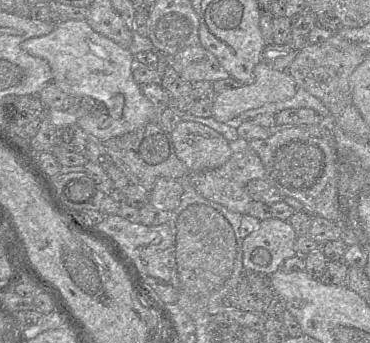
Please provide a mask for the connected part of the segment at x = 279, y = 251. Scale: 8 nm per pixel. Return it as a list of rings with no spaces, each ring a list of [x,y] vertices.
[[[271,218],[260,221],[258,227],[242,241],[242,263],[245,272],[270,276],[283,262],[297,255],[296,233],[288,221]]]

